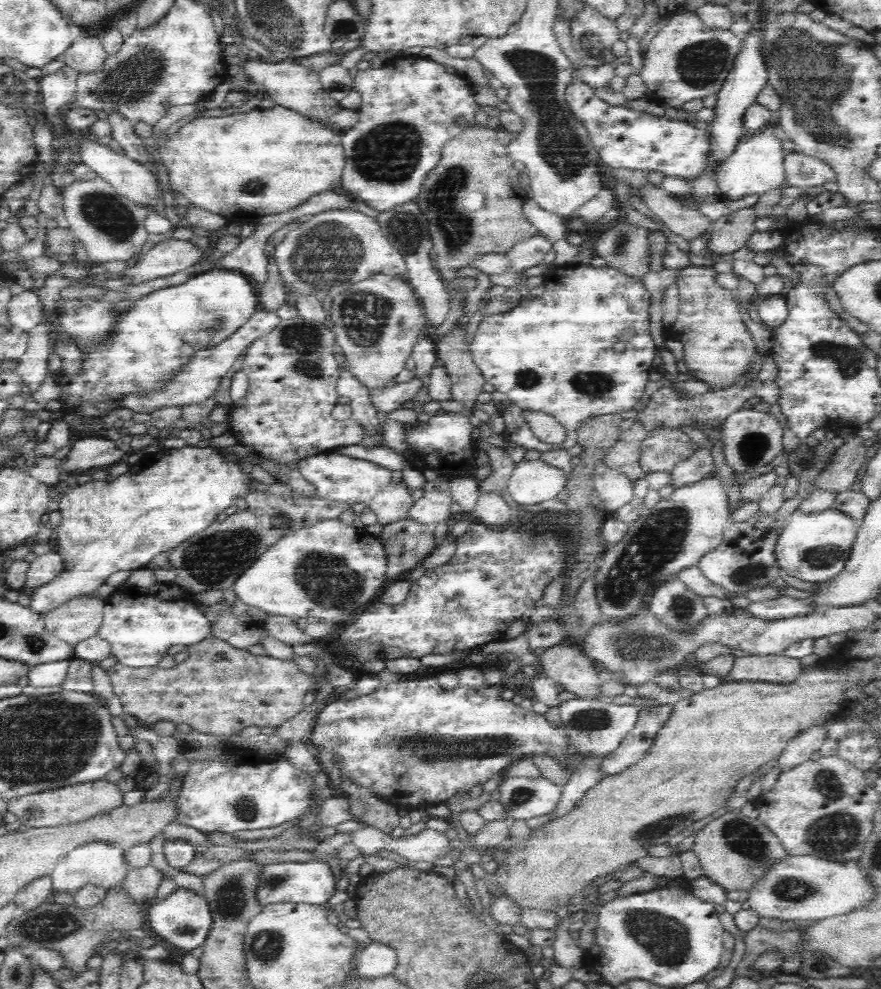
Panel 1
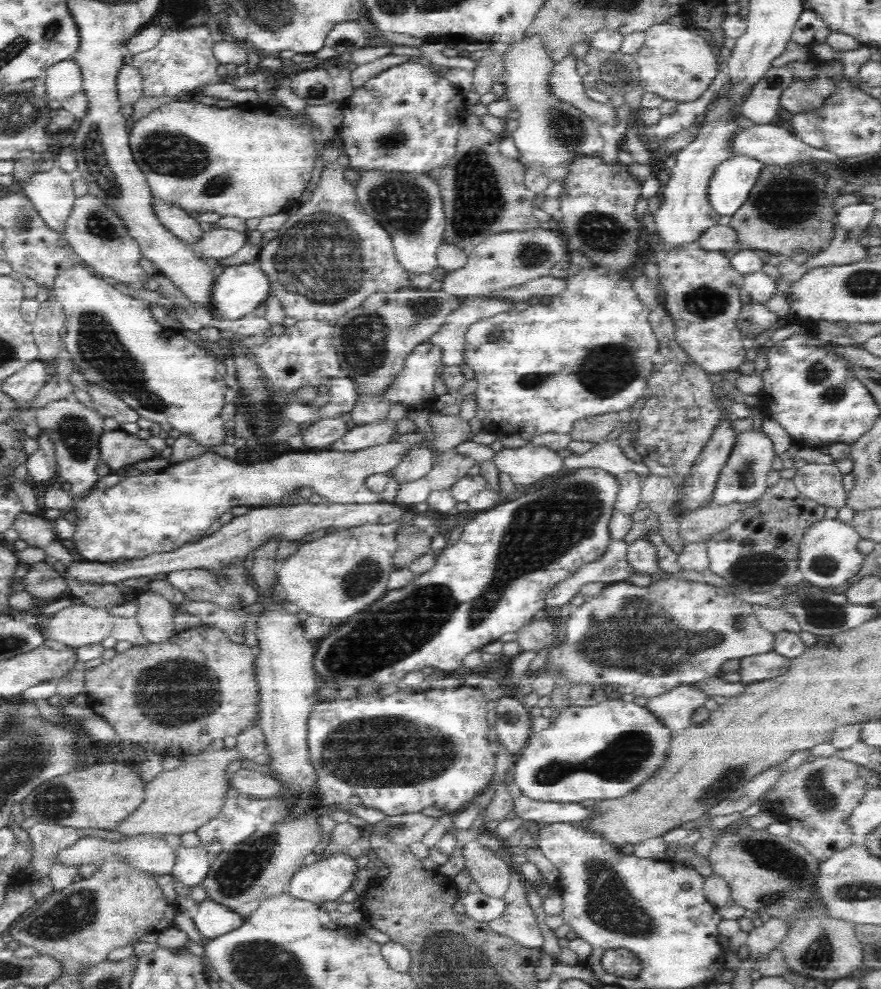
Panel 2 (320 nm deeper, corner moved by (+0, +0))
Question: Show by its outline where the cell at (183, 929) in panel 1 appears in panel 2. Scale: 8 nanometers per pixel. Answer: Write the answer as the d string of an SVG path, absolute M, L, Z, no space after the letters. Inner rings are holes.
M205 899L197 903L189 912L198 934L205 941L216 939L238 928L246 917L240 916L222 904Z

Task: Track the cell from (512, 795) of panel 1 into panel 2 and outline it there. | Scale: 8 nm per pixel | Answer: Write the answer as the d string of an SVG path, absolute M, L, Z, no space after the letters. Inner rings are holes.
M621 698L594 706L569 705L559 711L555 722L548 728L532 732L528 745L512 766L513 781L523 796L537 802L580 803L621 798L642 784L660 766L672 734L646 707L636 706Z

